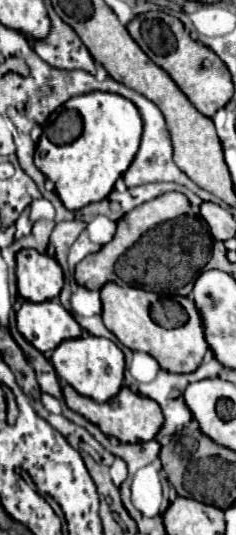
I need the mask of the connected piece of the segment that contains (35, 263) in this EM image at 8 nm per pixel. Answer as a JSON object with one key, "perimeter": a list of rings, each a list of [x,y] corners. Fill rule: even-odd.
{"perimeter":[[[20,250],[16,254],[16,260],[18,292],[24,300],[46,302],[58,298],[64,276],[60,264],[54,258],[38,254],[36,250]]]}

